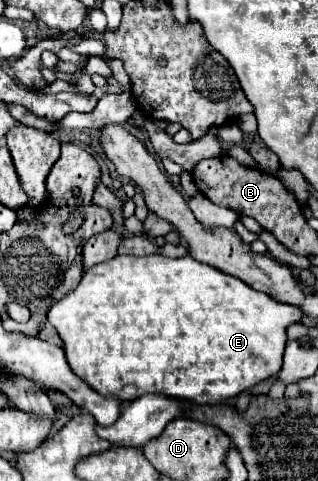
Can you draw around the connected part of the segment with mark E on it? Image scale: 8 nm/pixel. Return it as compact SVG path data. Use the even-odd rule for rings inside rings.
M188 254L182 258L116 256L88 268L74 292L48 312L50 324L64 340L70 368L102 396L118 396L124 402L144 394L166 394L196 404L220 404L236 398L254 384L276 376L282 366L288 326L302 322L302 312L290 304L272 302L266 294L200 264Z

